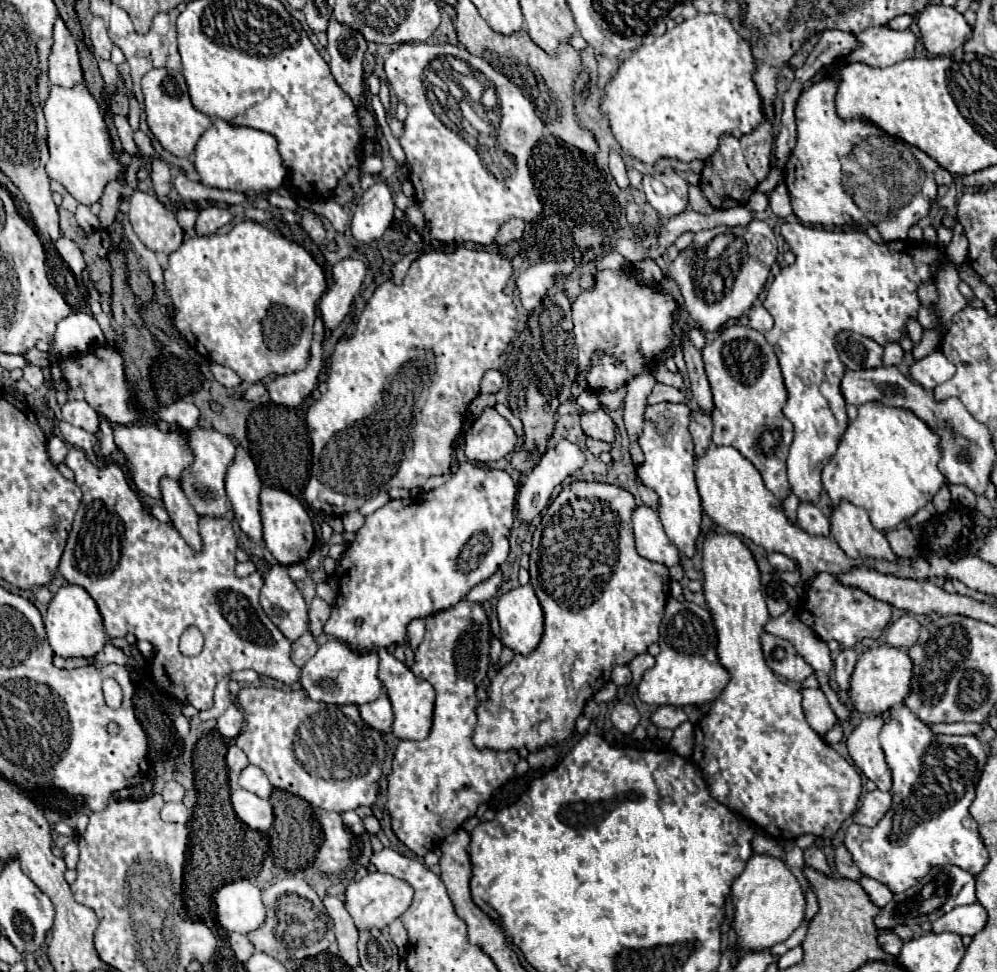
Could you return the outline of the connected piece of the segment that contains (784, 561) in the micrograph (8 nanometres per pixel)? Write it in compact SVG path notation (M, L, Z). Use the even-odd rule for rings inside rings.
M769 554L769 562L771 562L773 568L777 568L781 572L793 572L797 568L797 564L783 554Z

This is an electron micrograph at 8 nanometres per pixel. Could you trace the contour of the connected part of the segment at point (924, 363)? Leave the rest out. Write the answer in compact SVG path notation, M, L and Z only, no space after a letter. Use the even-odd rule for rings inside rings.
M935 350L923 360L917 360L911 366L911 378L917 380L925 390L933 390L935 386L949 380L953 374L955 366L939 350Z

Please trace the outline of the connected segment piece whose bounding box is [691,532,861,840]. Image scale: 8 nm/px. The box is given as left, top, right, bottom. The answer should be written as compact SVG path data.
M707 532L703 538L703 574L707 606L719 632L719 662L731 672L731 680L719 700L715 700L713 708L695 726L695 748L691 758L703 770L711 796L741 812L769 836L779 840L795 840L803 834L831 838L855 812L861 794L861 778L845 758L811 730L801 710L801 692L781 682L763 660L759 636L769 620L769 612L761 594L761 572L757 560L737 534Z

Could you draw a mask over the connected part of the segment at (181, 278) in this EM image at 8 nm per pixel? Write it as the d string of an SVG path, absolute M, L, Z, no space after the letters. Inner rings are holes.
M243 220L223 236L209 234L185 240L169 254L163 280L175 308L173 326L199 354L235 370L243 382L255 384L271 374L283 376L307 366L317 302L327 290L327 278L303 246L269 232L259 222Z

